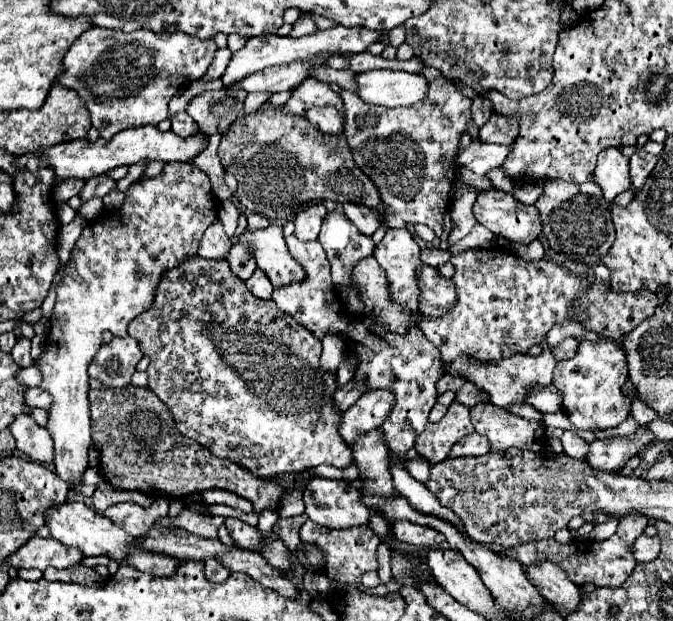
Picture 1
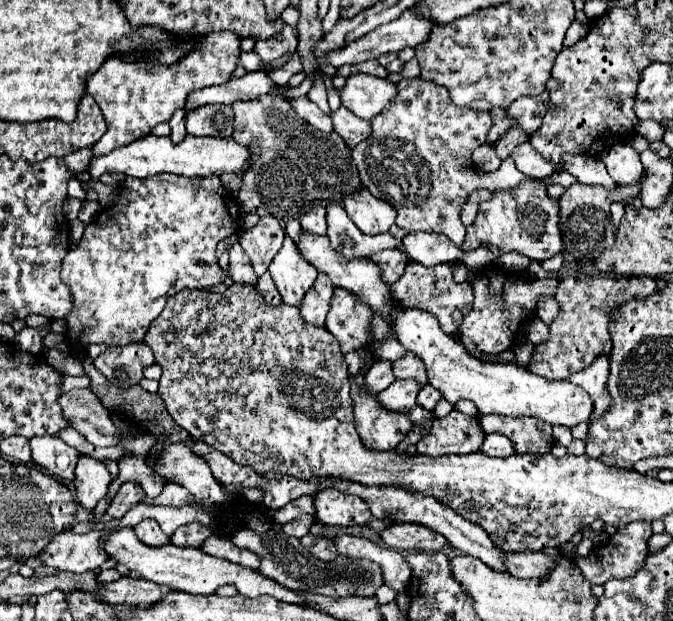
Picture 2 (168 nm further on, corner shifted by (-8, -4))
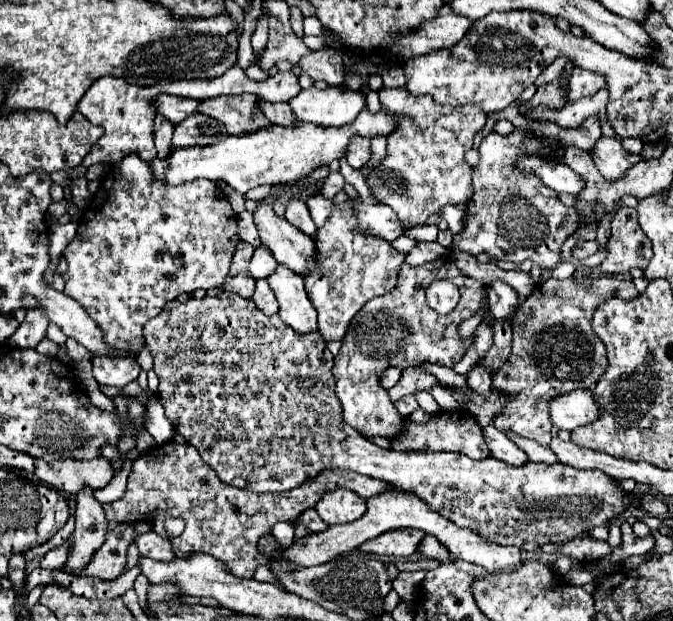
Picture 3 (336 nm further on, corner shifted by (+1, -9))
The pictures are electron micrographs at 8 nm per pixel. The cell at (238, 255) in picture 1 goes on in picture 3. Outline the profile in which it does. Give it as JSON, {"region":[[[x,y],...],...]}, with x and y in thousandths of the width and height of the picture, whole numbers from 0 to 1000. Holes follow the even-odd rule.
{"region":[[[386,395],[377,404],[377,414],[371,420],[371,440],[374,440],[374,446],[395,449],[395,446],[401,446],[401,440],[407,440],[410,430],[413,430],[413,424],[407,420],[401,401],[395,401],[392,395]]]}

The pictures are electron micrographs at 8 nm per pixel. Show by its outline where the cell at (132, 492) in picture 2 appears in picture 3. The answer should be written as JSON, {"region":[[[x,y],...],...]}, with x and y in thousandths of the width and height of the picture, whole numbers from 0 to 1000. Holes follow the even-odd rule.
{"region":[[[244,713],[217,726],[202,746],[199,758],[190,771],[190,787],[181,804],[169,810],[155,810],[158,836],[169,849],[175,842],[199,842],[217,839],[226,842],[229,855],[253,868],[244,855],[247,833],[270,833],[276,839],[276,852],[267,865],[256,865],[259,890],[306,890],[321,897],[336,910],[342,923],[360,932],[374,932],[377,919],[386,910],[398,910],[398,897],[383,887],[383,868],[404,858],[404,849],[413,839],[434,842],[443,826],[467,816],[473,804],[496,787],[523,787],[538,804],[565,797],[579,787],[574,775],[562,775],[535,762],[508,762],[502,755],[481,755],[473,768],[455,775],[455,781],[443,781],[443,787],[419,791],[419,794],[371,794],[342,781],[330,781],[324,765],[300,742],[294,723],[279,713]]]}

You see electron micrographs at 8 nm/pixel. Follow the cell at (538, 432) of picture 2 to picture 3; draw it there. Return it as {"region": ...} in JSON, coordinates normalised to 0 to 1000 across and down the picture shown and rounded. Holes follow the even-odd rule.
{"region":[[[892,446],[892,449],[868,449],[865,456],[853,456],[850,449],[814,449],[805,459],[793,465],[793,472],[779,485],[779,491],[767,501],[767,510],[761,517],[761,568],[752,588],[746,588],[740,597],[731,601],[731,623],[743,623],[743,633],[752,633],[752,659],[734,675],[734,684],[749,694],[761,691],[764,697],[793,707],[805,717],[817,717],[817,691],[820,678],[814,668],[814,649],[838,633],[856,630],[856,626],[883,626],[892,604],[900,594],[900,562],[892,549],[892,543],[880,533],[880,507],[883,498],[909,478],[924,481],[942,481],[951,472],[945,469],[939,452],[927,452],[918,446]]]}

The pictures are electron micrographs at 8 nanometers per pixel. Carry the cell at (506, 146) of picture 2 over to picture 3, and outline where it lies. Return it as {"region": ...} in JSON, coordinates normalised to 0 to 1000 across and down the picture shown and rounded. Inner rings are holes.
{"region":[[[764,205],[755,217],[728,214],[716,224],[713,259],[701,269],[704,314],[692,330],[692,366],[675,378],[672,395],[698,411],[725,407],[740,420],[773,424],[788,417],[802,433],[823,433],[832,424],[838,388],[859,369],[859,340],[832,327],[823,304],[805,298],[793,279],[767,272],[770,253],[802,253],[808,243],[788,246],[779,237],[782,221],[796,221],[779,205]]]}

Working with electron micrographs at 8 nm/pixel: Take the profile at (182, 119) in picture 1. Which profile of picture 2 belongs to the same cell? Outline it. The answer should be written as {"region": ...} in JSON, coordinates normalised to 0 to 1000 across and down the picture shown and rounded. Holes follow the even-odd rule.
{"region":[[[266,177],[257,184],[251,203],[254,203],[254,225],[260,232],[272,229],[272,222],[278,219],[278,209],[275,209],[275,193],[278,193],[278,180],[275,177]]]}

